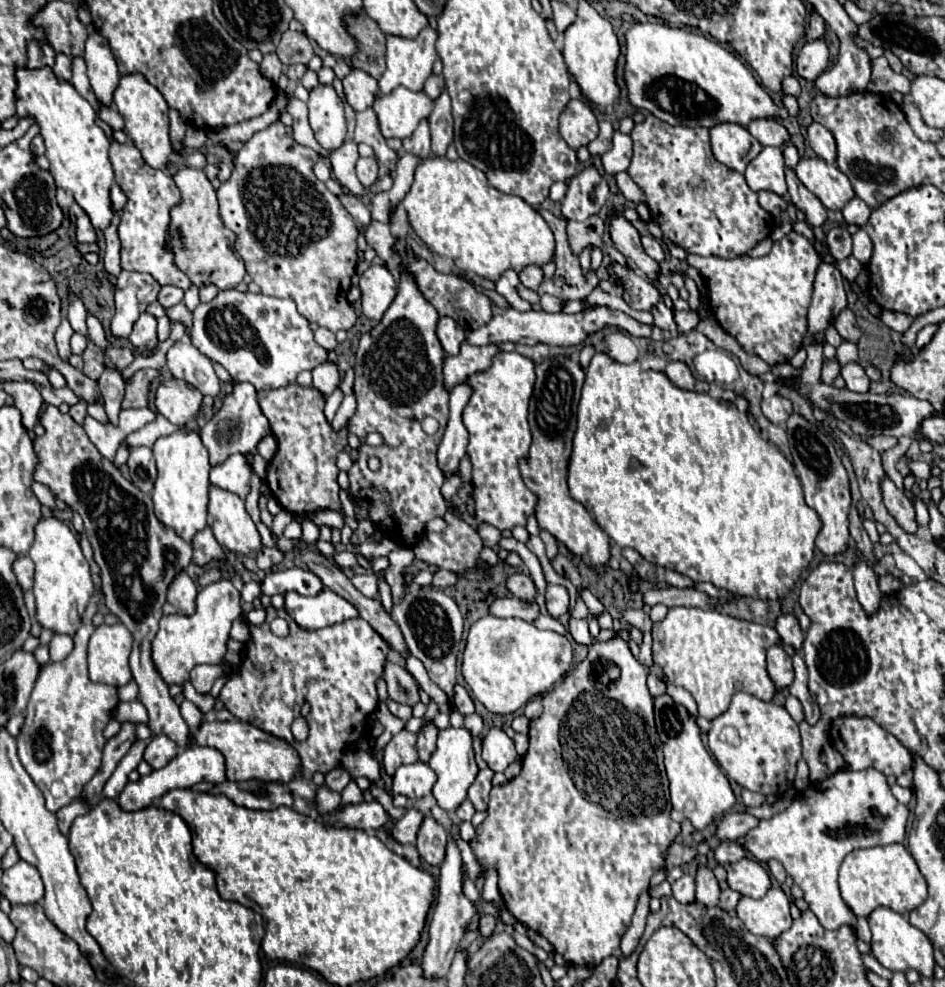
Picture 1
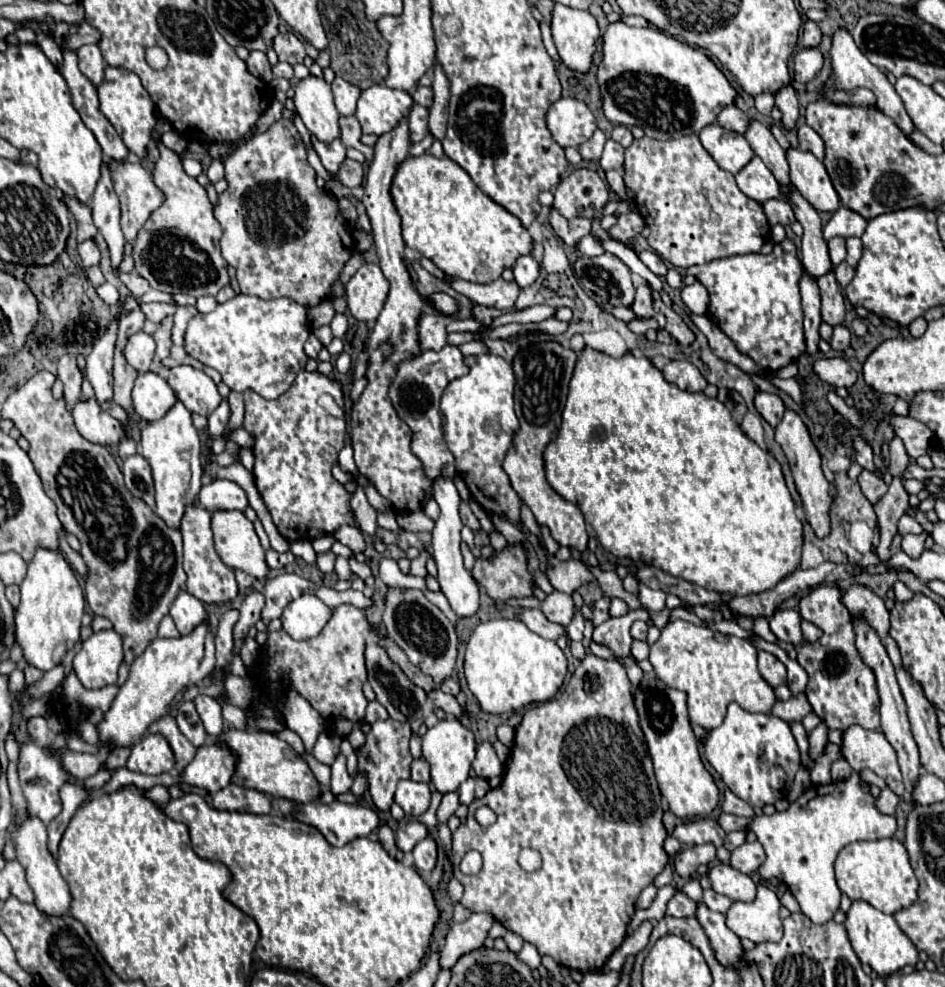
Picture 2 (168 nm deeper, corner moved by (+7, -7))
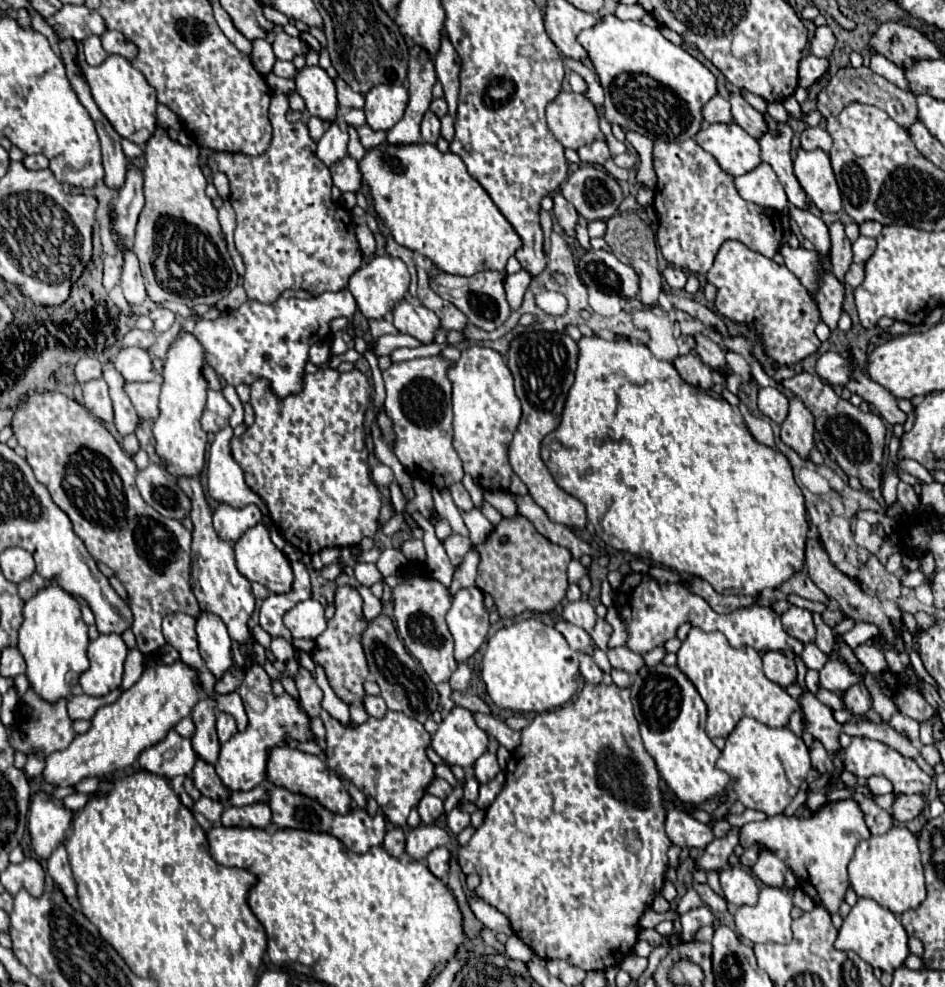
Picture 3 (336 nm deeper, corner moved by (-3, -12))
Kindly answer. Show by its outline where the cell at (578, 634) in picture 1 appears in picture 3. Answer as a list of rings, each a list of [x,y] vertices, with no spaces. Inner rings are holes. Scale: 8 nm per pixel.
[[[580,654],[580,674],[586,678],[586,682],[592,682],[592,684],[602,682],[602,670],[596,666],[590,654]]]

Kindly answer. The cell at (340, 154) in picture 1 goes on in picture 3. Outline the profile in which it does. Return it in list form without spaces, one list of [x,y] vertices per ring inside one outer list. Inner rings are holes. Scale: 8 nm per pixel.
[[[332,124],[324,136],[320,138],[318,142],[318,150],[316,150],[316,156],[326,164],[326,166],[332,166],[334,162],[338,162],[340,158],[348,156],[348,132],[340,130],[338,124]]]

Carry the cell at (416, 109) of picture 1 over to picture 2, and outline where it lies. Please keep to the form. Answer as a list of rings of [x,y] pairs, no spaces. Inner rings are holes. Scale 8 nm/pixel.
[[[372,85],[364,89],[358,99],[356,119],[360,121],[362,133],[382,135],[394,129],[398,121],[408,115],[414,101],[406,91],[390,89],[386,85]]]

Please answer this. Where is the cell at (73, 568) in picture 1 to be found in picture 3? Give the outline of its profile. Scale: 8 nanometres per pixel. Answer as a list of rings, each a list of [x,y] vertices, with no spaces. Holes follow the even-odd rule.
[[[56,580],[32,596],[22,610],[22,626],[18,632],[18,650],[26,660],[26,676],[30,686],[48,702],[66,698],[74,692],[76,678],[88,668],[88,626],[82,620],[80,602],[68,594]]]

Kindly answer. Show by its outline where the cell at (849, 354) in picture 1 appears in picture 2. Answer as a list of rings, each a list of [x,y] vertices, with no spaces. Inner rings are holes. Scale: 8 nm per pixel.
[[[834,325],[834,335],[830,339],[830,347],[834,351],[844,351],[850,345],[850,331],[844,325]]]

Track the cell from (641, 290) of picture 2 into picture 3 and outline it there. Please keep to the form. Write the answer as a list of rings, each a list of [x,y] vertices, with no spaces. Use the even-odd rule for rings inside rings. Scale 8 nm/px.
[[[626,212],[626,214],[612,216],[608,220],[608,230],[606,230],[604,240],[608,242],[612,254],[620,262],[632,266],[638,272],[638,276],[640,276],[638,300],[648,308],[658,306],[658,296],[662,294],[662,276],[658,272],[658,262],[656,262],[656,238],[654,238],[654,232],[648,228],[648,224],[642,222],[636,212]]]

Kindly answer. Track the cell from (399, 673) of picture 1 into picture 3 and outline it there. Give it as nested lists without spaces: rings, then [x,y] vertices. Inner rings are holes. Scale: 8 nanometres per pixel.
[[[376,616],[362,636],[362,646],[368,658],[370,676],[380,686],[382,698],[386,700],[388,710],[404,712],[410,718],[416,718],[418,722],[424,724],[432,716],[432,712],[438,708],[440,696],[438,696],[436,686],[424,672],[424,668],[406,652],[404,644],[400,642],[396,634],[394,622],[388,616]]]

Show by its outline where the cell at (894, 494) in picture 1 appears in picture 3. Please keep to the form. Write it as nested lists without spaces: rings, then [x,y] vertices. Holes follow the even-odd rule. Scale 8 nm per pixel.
[[[802,372],[802,374],[796,374],[794,378],[782,380],[780,384],[784,388],[792,390],[814,414],[816,430],[818,430],[822,442],[826,444],[830,456],[838,462],[838,466],[848,476],[860,478],[860,482],[866,490],[878,490],[882,486],[880,464],[882,464],[882,450],[884,450],[884,436],[886,436],[882,418],[872,412],[868,412],[868,414],[860,412],[860,408],[852,406],[848,400],[842,400],[840,396],[836,396],[832,386],[816,374]]]

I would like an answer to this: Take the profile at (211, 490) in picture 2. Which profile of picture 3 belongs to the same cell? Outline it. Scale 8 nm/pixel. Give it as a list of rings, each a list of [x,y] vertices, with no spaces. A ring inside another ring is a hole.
[[[218,504],[214,510],[214,530],[222,540],[236,542],[248,528],[258,524],[262,518],[258,506],[242,506],[234,508],[228,504]]]

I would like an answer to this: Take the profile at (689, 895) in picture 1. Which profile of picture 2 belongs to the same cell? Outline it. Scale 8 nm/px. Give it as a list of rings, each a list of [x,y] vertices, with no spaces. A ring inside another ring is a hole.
[[[676,891],[676,895],[670,899],[668,903],[668,909],[666,909],[666,915],[672,915],[672,917],[694,917],[696,913],[696,903],[686,897],[684,893]]]

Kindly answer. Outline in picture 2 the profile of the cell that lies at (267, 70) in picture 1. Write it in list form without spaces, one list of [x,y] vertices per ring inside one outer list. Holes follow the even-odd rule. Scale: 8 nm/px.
[[[250,51],[250,57],[246,59],[246,65],[248,65],[248,71],[254,77],[258,77],[262,81],[270,81],[272,79],[272,69],[270,69],[266,53],[262,53],[262,51]]]

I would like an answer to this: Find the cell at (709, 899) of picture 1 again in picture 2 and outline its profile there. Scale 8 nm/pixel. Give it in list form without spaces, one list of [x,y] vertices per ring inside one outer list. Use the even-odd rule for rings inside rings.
[[[698,903],[696,917],[698,917],[704,933],[710,939],[710,945],[714,949],[714,957],[718,959],[718,963],[722,963],[724,967],[730,967],[730,969],[740,969],[744,949],[740,945],[738,935],[728,929],[726,917],[722,913],[712,913],[702,903]]]

